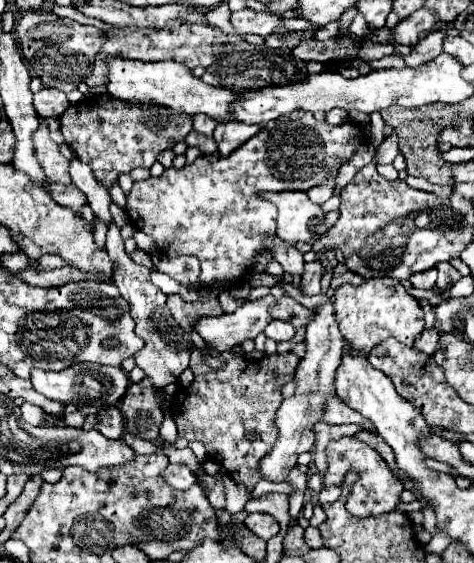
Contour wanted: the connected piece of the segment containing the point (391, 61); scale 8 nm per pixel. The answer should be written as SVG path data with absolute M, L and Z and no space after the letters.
M391 55L379 60L368 61L368 65L370 69L376 71L376 69L404 68L406 63L402 57Z

